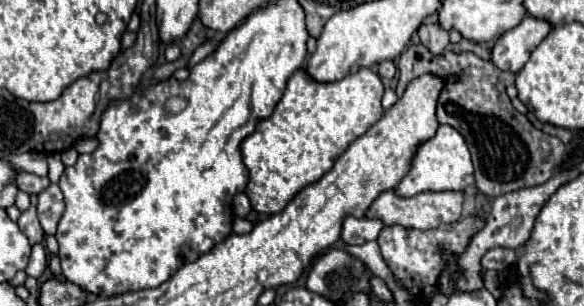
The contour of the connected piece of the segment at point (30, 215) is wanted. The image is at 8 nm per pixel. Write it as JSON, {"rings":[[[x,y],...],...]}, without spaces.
{"rings":[[[31,195],[31,207],[29,207],[27,211],[23,211],[21,217],[17,219],[19,229],[27,235],[27,239],[29,239],[31,245],[35,245],[35,243],[43,243],[43,239],[45,239],[45,231],[43,231],[41,225],[39,225],[35,205],[37,205],[37,195]]]}

